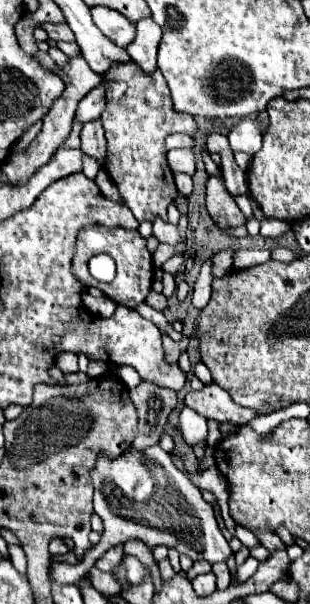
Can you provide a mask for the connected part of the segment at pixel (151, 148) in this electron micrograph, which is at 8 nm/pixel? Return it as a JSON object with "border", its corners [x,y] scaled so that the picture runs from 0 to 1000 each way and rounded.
{"border":[[[374,104],[361,118],[335,121],[342,137],[342,177],[329,187],[329,207],[342,217],[342,286],[387,316],[387,326],[432,353],[445,366],[497,366],[503,356],[535,363],[535,343],[568,323],[561,286],[535,267],[529,230],[548,220],[619,224],[639,210],[619,190],[574,187],[555,177],[542,137],[516,114],[477,124],[426,104]]]}

